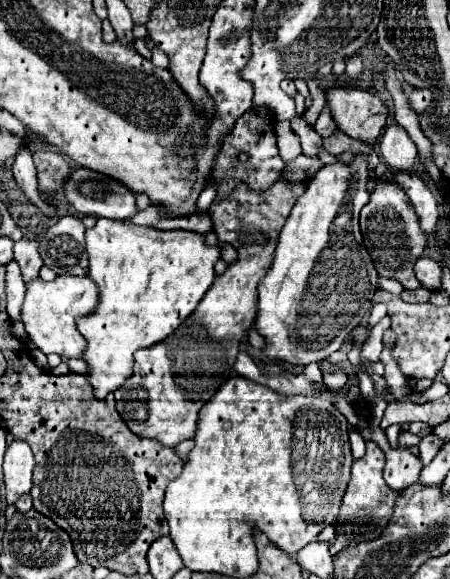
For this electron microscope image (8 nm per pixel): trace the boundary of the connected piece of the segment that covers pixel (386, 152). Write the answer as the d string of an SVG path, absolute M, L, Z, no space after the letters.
M390 125L384 131L380 137L380 153L388 167L394 171L410 171L418 159L414 141L400 125Z

